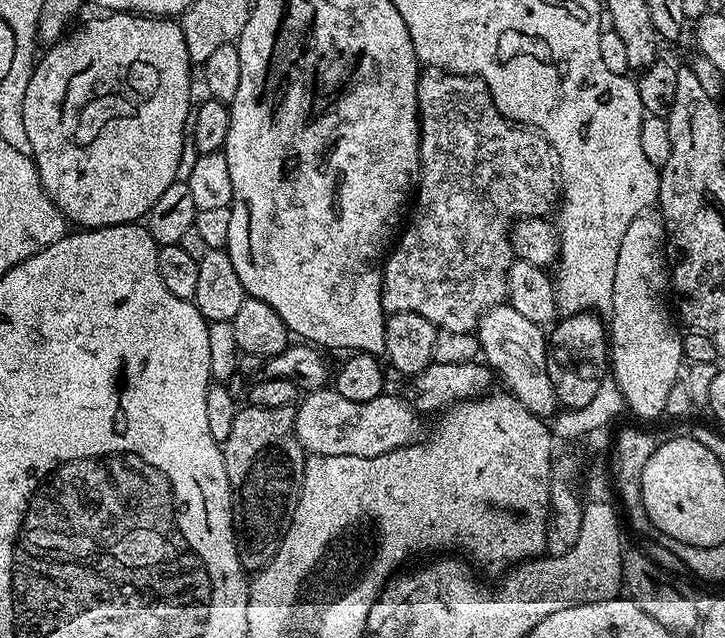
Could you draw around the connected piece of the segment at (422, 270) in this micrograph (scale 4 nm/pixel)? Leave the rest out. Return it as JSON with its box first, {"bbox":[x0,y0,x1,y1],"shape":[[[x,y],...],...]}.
{"bbox":[382,72,558,333],"shape":[[[449,72],[443,74],[421,75],[418,86],[418,106],[420,107],[420,178],[418,191],[414,196],[414,207],[406,227],[399,233],[394,247],[384,262],[384,281],[382,282],[382,302],[385,313],[409,312],[422,314],[437,329],[446,332],[471,333],[477,327],[481,316],[508,298],[508,267],[514,259],[510,233],[512,225],[525,216],[547,217],[558,204],[558,165],[548,139],[534,128],[510,122],[494,106],[490,90],[475,76],[455,76]]]}

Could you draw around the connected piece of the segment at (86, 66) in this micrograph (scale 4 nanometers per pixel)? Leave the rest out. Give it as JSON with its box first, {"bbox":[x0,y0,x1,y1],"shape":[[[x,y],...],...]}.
{"bbox":[22,12,194,230],"shape":[[[113,12],[101,16],[104,16],[101,20],[90,21],[89,24],[82,25],[77,32],[75,32],[75,30],[69,31],[67,35],[57,40],[55,44],[51,45],[51,47],[45,51],[48,53],[46,53],[44,57],[41,55],[39,59],[35,61],[32,69],[32,77],[30,78],[30,86],[26,86],[26,106],[22,106],[22,114],[26,118],[26,134],[30,137],[30,146],[32,147],[31,157],[36,161],[36,169],[40,175],[42,186],[46,190],[46,194],[54,202],[54,206],[58,206],[58,210],[63,214],[65,220],[84,230],[108,228],[111,224],[131,224],[133,222],[143,221],[145,217],[147,217],[150,206],[154,206],[154,202],[158,202],[158,198],[166,190],[166,186],[177,183],[179,176],[176,175],[180,172],[180,159],[184,156],[184,144],[186,148],[186,129],[189,127],[190,113],[194,108],[194,100],[192,104],[192,71],[194,71],[194,65],[186,50],[186,38],[182,34],[179,23],[177,23],[175,19],[157,18],[143,14],[133,14],[131,12]]]}

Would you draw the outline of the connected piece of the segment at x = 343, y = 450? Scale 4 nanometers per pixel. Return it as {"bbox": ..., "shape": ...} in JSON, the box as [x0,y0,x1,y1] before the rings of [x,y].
{"bbox":[295,386,420,458],"shape":[[[325,386],[309,391],[305,396],[308,397],[295,405],[296,433],[305,453],[374,458],[405,448],[417,439],[416,431],[420,428],[417,413],[399,395],[385,394],[370,398],[370,402],[350,402],[350,398],[342,398],[335,387]]]}

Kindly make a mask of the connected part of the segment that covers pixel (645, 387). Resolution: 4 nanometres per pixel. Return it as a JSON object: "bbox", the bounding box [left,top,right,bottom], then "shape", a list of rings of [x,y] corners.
{"bbox":[610,206,685,422],"shape":[[[653,206],[638,214],[626,226],[626,234],[622,234],[610,309],[610,372],[616,375],[614,384],[620,390],[623,403],[628,403],[629,410],[644,422],[665,415],[670,390],[677,387],[682,376],[680,364],[685,363],[684,341],[671,324],[673,313],[670,308],[668,313],[664,305],[664,291],[667,293],[669,288],[664,219],[659,207]]]}

